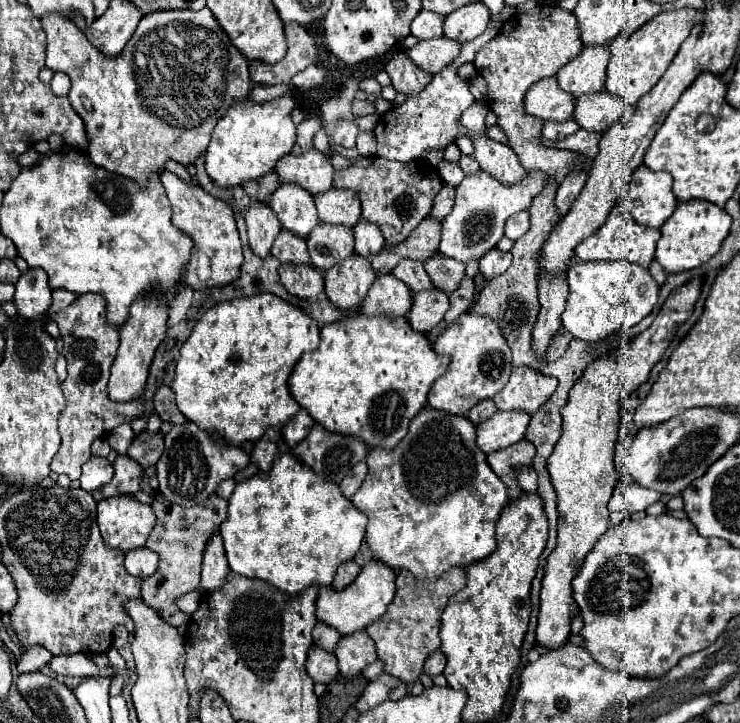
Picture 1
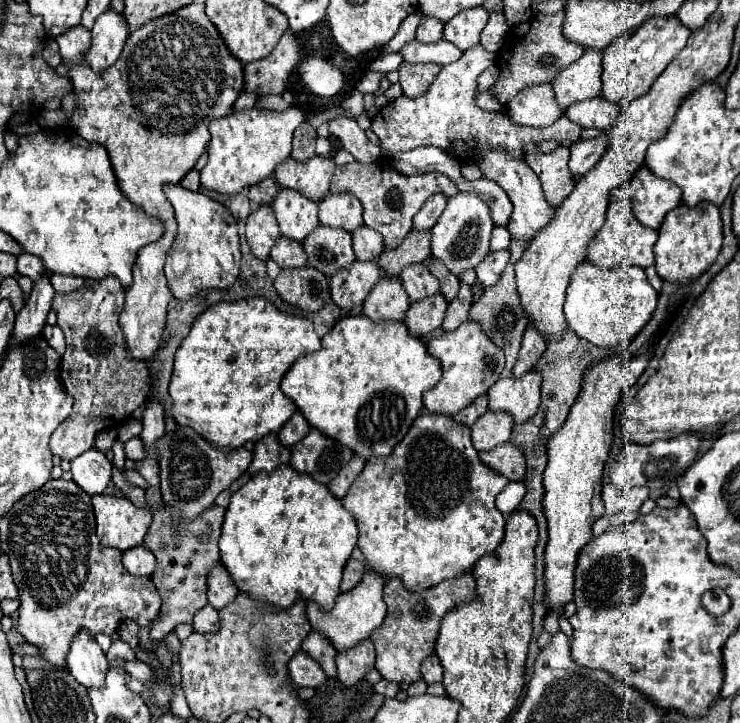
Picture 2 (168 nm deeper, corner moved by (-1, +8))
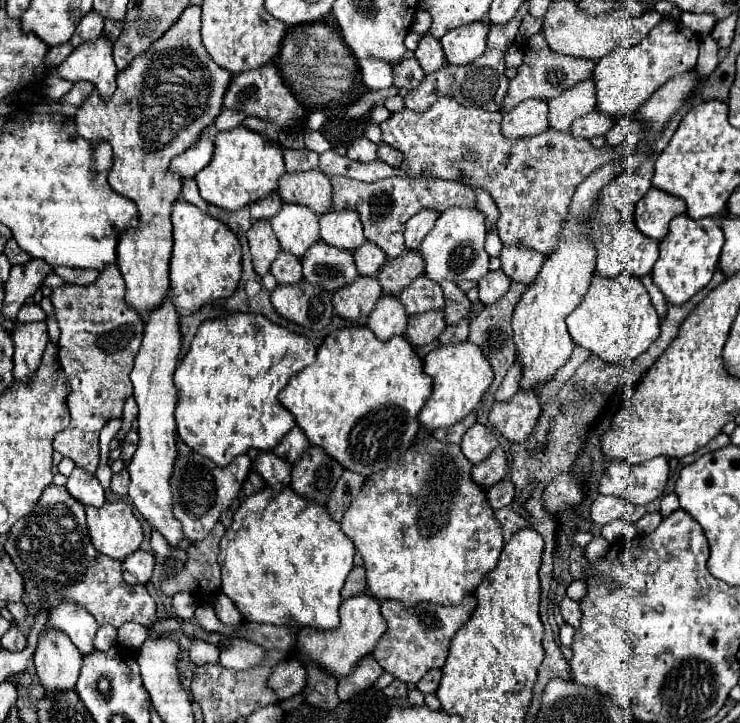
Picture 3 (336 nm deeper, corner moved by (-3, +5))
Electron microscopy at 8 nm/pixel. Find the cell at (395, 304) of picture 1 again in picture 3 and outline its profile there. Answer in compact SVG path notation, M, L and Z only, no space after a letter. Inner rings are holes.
M381 295L373 313L369 315L367 327L381 339L391 339L395 335L405 335L407 311L395 295Z

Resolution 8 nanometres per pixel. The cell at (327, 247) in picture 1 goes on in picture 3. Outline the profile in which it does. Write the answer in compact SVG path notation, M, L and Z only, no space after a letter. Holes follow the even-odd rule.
M317 241L301 259L303 277L309 283L319 283L327 291L337 291L357 277L357 267L353 263L353 253Z

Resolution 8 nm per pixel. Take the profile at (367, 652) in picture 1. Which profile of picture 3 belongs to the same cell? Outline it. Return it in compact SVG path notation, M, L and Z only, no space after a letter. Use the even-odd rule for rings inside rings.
M373 655L361 657L361 661L357 661L357 665L353 667L353 671L347 677L339 679L339 687L337 687L339 699L347 701L351 695L357 695L363 689L371 687L381 673L383 671L381 671L379 663L373 659Z

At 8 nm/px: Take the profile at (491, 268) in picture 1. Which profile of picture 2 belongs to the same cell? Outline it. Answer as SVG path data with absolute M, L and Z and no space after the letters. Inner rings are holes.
M501 250L501 252L489 252L487 258L475 268L477 272L477 280L483 284L483 288L491 288L497 284L501 272L505 270L509 262L509 250Z

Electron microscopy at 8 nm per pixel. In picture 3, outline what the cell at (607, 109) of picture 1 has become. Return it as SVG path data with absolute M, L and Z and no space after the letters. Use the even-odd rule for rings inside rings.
M593 109L589 111L587 115L575 119L571 123L571 133L573 135L579 135L583 139L591 139L591 137L597 137L597 135L605 135L605 131L609 131L609 127L613 127L613 117L611 115L601 115L599 109Z

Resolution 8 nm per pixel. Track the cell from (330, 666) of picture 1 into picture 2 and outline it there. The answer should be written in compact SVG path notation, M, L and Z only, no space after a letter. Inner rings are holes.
M297 652L289 662L289 678L295 686L309 686L317 688L327 678L315 660L311 660L305 652Z

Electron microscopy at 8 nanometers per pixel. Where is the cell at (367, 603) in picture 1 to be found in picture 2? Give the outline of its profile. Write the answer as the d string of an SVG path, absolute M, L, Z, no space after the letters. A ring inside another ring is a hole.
M367 570L367 576L363 576L363 580L353 590L337 596L337 602L331 612L321 612L315 602L307 602L305 612L307 612L307 620L309 620L311 628L315 632L321 632L325 638L329 638L337 652L345 652L345 650L353 648L361 640L369 638L373 634L373 630L377 630L385 618L387 608L383 604L383 584L385 584L385 580L379 574Z

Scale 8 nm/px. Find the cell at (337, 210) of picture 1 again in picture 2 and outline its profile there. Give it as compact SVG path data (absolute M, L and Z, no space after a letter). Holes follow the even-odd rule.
M327 194L319 202L319 220L323 226L353 232L363 224L363 208L353 194Z

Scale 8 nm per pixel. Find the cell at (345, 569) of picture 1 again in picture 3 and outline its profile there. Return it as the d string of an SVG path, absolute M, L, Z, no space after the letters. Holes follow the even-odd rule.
M353 567L347 581L345 581L345 587L341 591L343 599L349 599L353 595L359 595L367 591L367 581L365 581L365 569L363 567Z

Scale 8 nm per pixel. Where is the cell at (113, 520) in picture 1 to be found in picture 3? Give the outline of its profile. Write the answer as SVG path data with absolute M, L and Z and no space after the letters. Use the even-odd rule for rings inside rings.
M107 501L103 507L85 507L93 547L113 559L125 559L143 543L143 527L125 501Z

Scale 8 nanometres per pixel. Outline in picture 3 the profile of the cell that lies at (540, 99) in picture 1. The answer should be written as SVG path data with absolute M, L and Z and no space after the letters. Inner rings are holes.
M529 99L503 113L501 133L505 137L531 137L549 129L549 109L543 99Z

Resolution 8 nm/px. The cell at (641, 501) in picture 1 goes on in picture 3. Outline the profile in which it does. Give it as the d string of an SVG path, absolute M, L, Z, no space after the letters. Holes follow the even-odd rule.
M599 495L591 505L591 519L597 525L607 525L613 519L625 517L625 513L633 511L635 507L623 499L615 499L611 495Z

